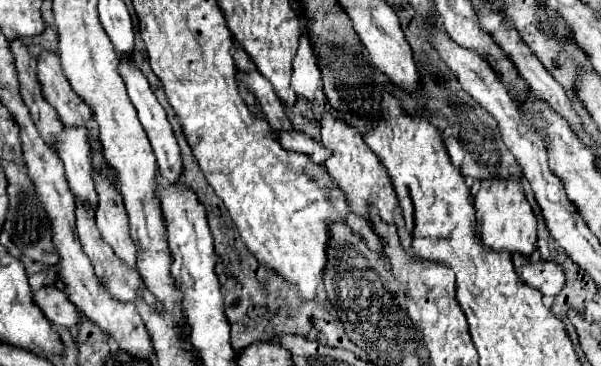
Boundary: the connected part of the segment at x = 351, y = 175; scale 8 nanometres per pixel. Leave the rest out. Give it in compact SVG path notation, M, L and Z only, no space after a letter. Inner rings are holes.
M323 113L321 143L323 143L323 147L327 147L331 151L331 157L325 161L325 167L327 167L329 175L337 181L341 191L347 195L347 199L351 203L351 211L367 217L367 203L373 203L379 209L379 215L385 223L397 223L397 232L401 242L405 239L412 240L412 235L408 233L405 221L403 221L403 211L399 207L397 193L393 189L389 173L387 173L385 165L381 163L381 159L367 147L367 143L363 141L363 135L355 127L351 127L343 119L339 119L337 115Z

